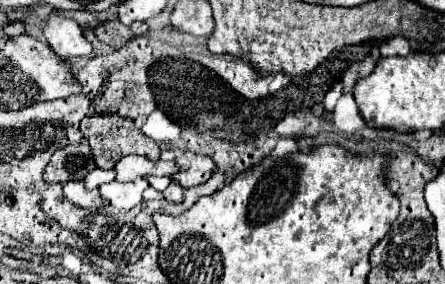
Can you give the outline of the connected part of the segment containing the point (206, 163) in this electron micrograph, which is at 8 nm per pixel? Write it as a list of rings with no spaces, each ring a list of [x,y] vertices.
[[[185,152],[181,160],[177,158],[177,164],[181,166],[181,172],[175,174],[175,180],[183,188],[199,186],[205,184],[213,172],[215,172],[215,162],[207,154],[195,154],[195,152]]]

